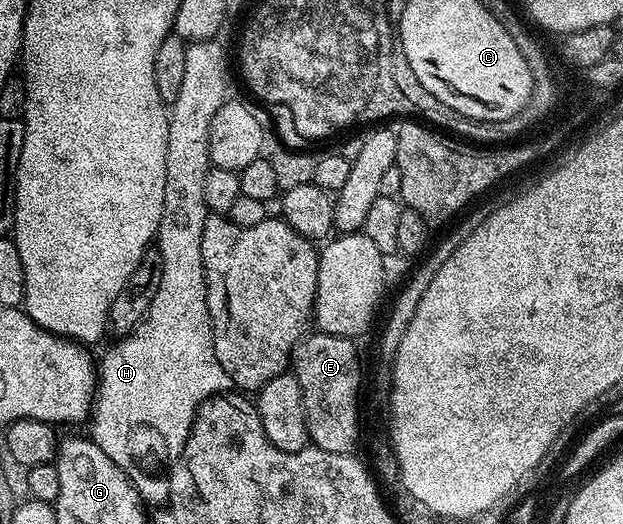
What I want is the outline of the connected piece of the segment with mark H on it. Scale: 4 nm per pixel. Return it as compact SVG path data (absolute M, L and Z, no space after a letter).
M219 38L188 43L186 49L186 70L182 89L170 105L168 116L168 148L166 149L166 201L162 209L162 221L158 232L158 250L162 257L162 281L158 281L158 293L150 301L150 309L144 320L132 334L116 341L116 344L98 359L98 382L96 397L92 400L93 443L114 461L114 465L128 469L134 463L132 434L139 427L153 427L164 438L164 447L172 457L180 454L190 437L190 429L196 420L200 404L215 395L233 390L232 378L222 369L218 353L214 353L214 337L210 309L206 301L206 277L202 265L202 229L210 214L206 205L206 173L210 170L212 158L208 148L210 121L214 113L222 109L229 98L228 55Z

